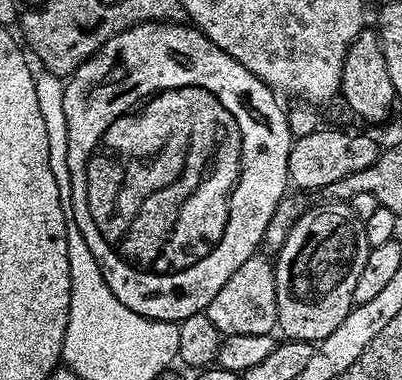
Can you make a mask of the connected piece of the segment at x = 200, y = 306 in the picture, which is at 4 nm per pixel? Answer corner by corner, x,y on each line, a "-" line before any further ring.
151,21
142,23
114,35
94,56
86,59
78,71
67,78
64,86
62,107
66,111
66,139
68,140
68,162
72,184
71,220
78,223
90,255
98,259
102,275
130,311
155,321
180,322
195,313
203,313
208,305
222,291
226,279
246,263
261,248
266,223
274,215
274,207
284,198
289,188
288,160
294,140
285,106
280,106
277,94
265,85
242,63
238,63
226,51
217,47
205,33
188,23

